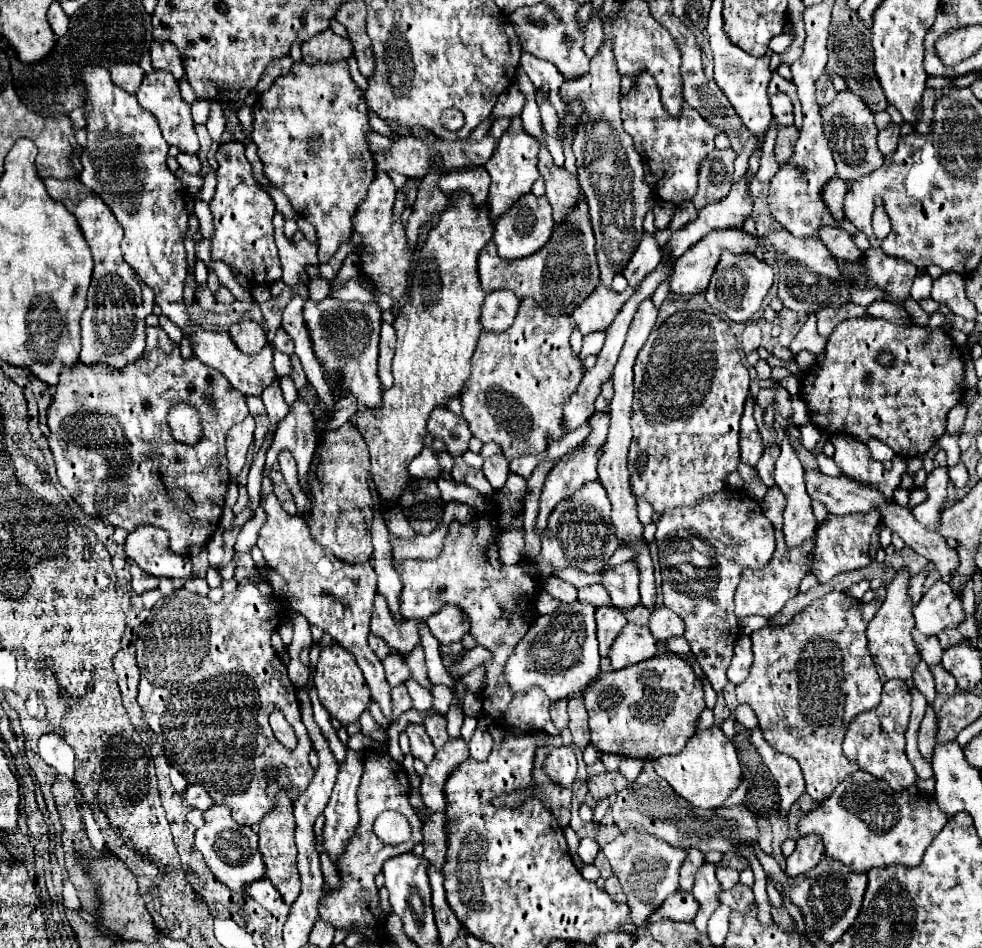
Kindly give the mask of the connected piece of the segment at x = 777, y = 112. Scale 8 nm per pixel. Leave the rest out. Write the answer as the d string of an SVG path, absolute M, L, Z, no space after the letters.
M776 94L770 98L772 104L772 114L778 124L792 124L792 102L786 94Z

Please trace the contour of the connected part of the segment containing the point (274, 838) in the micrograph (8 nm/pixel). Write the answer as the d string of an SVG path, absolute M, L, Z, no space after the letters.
M280 790L276 794L276 804L274 808L262 818L260 822L260 852L266 864L266 878L276 886L276 890L282 894L284 902L290 906L300 890L300 878L298 878L298 868L296 868L296 842L294 842L294 816L292 816L292 800L288 798L288 792Z

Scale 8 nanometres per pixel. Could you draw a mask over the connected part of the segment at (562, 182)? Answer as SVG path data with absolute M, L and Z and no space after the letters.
M540 146L538 170L546 182L546 198L554 208L554 220L556 224L560 224L572 204L576 204L576 196L580 194L578 178L564 166L556 166L546 146Z

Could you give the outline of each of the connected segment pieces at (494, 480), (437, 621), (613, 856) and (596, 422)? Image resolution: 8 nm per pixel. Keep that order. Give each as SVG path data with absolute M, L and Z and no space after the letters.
M490 456L484 460L482 472L486 474L486 478L490 480L494 490L500 490L508 478L508 460L504 456Z
M444 606L438 614L430 616L426 624L440 644L460 641L470 630L470 621L456 606Z
M628 828L612 842L608 842L602 852L608 858L614 876L618 876L622 884L622 890L628 898L626 904L632 908L632 920L636 920L636 924L640 926L646 922L650 912L654 912L672 892L680 888L678 870L682 860L686 858L686 850L674 848L652 834L640 832L638 828Z
M610 410L606 412L594 412L590 418L588 418L588 438L584 442L580 442L574 452L570 456L562 456L556 466L548 472L546 476L546 482L544 482L544 488L542 488L542 496L540 496L540 514L538 514L538 522L536 522L536 528L540 528L540 532L544 532L546 528L546 520L552 512L552 508L564 500L564 496L570 496L572 492L576 492L576 488L580 488L580 484L588 482L588 480L596 480L598 474L596 474L596 464L598 464L598 450L604 446L604 440L606 440L606 434L608 434L608 420L610 420Z

